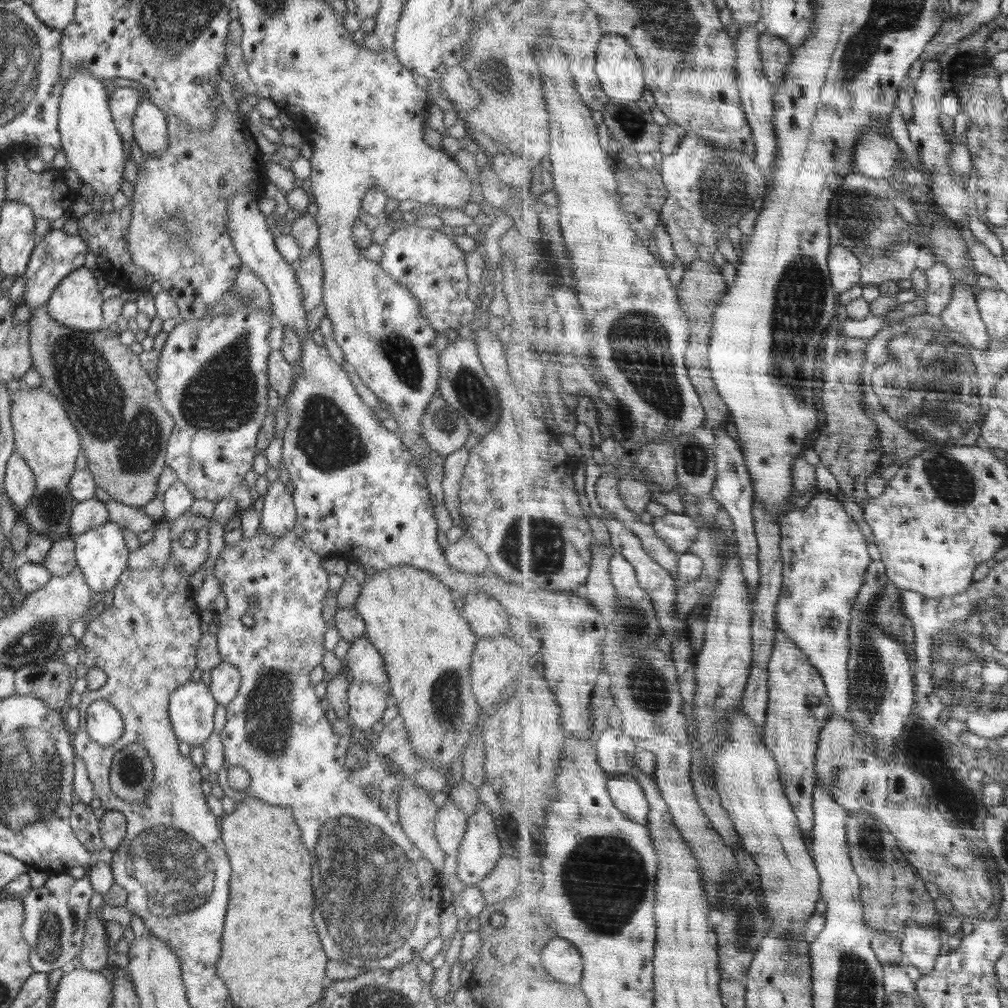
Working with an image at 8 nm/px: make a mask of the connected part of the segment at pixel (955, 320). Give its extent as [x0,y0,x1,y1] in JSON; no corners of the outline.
[942,284,992,352]

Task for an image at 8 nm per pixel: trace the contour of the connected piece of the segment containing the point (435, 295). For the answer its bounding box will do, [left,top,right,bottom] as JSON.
[380,223,476,334]

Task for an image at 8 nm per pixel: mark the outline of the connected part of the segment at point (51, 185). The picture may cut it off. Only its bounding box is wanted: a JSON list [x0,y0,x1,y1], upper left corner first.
[3,154,78,221]

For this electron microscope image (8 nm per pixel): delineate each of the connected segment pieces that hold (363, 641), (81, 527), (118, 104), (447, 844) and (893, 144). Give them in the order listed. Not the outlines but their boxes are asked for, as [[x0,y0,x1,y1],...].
[[345,634,390,693],[70,498,109,535],[109,88,143,144],[435,796,467,858],[856,130,902,178]]

